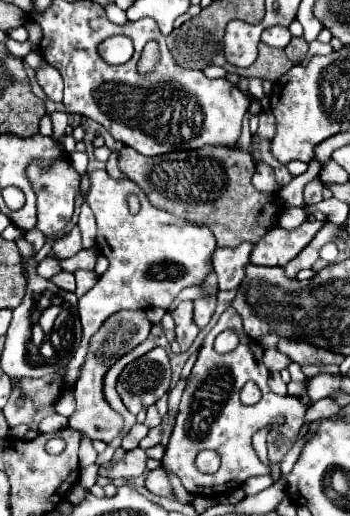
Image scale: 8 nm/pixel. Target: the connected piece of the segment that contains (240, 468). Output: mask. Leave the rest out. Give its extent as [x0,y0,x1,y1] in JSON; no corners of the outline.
[162,333,306,497]

